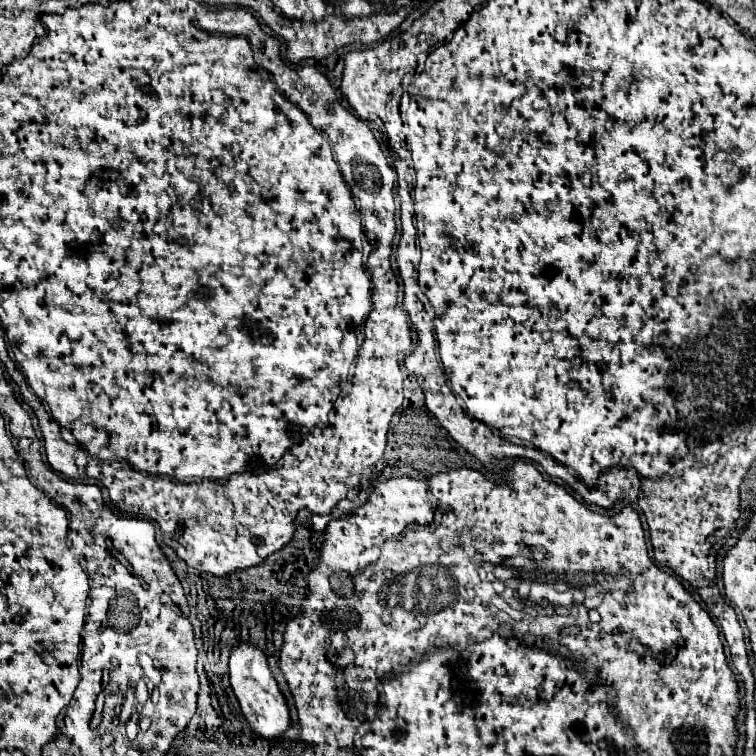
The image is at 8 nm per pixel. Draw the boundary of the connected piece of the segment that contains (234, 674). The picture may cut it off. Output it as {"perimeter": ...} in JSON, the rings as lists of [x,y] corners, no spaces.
{"perimeter":[[[240,644],[234,648],[230,656],[230,684],[232,690],[240,702],[240,708],[250,724],[250,728],[260,734],[264,740],[278,740],[286,730],[290,730],[292,720],[290,720],[290,710],[286,704],[284,694],[278,688],[278,682],[274,680],[266,656],[262,650],[250,646],[250,644]]]}

